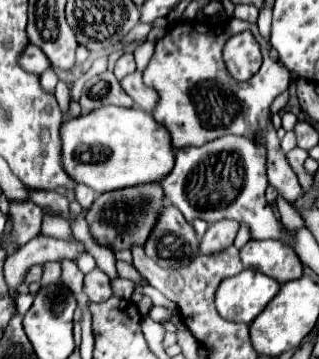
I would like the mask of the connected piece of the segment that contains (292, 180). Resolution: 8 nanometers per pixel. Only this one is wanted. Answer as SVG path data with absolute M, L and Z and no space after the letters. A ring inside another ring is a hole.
M231 19L223 25L213 25L205 21L179 21L171 31L157 41L155 53L143 71L145 85L153 87L161 99L153 113L155 121L161 123L169 135L175 149L187 145L203 145L223 135L245 135L245 137L265 137L267 141L267 179L289 203L303 195L295 171L289 167L285 153L279 149L279 139L269 123L269 105L273 99L289 87L291 73L269 55L269 43L261 39L255 25L241 19ZM241 31L253 31L263 51L263 67L247 83L235 83L225 69L221 51L227 39Z

